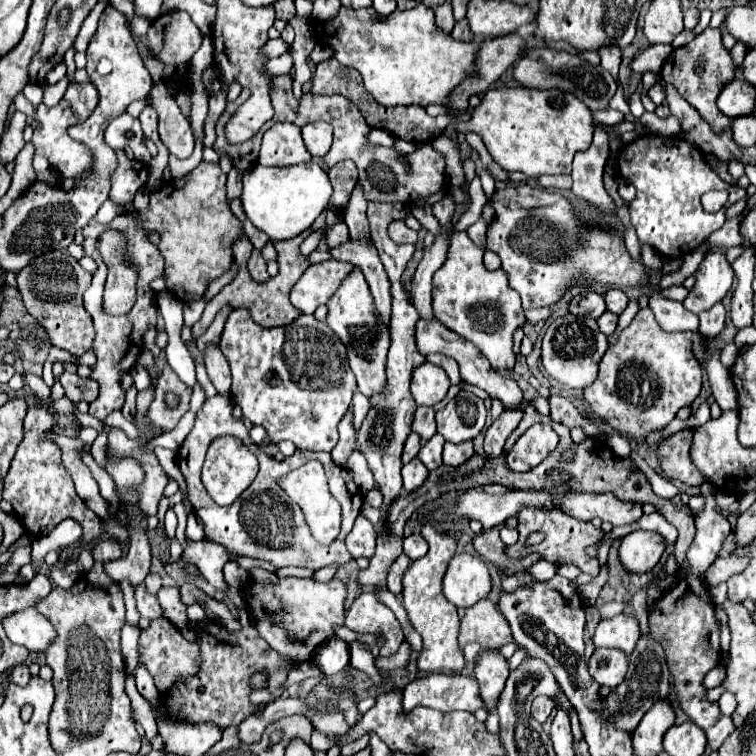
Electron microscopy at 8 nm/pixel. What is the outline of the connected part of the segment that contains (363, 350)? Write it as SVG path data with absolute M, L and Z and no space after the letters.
M358 267L342 281L342 287L334 293L334 297L328 303L328 317L326 323L332 327L332 331L342 339L342 343L348 349L348 363L350 369L358 381L358 389L364 395L374 395L382 391L382 383L386 381L384 365L386 365L386 353L390 347L390 331L384 325L374 299L370 295L368 283L358 271Z

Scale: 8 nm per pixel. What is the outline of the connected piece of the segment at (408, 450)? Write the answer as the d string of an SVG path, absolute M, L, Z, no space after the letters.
M410 433L410 435L408 435L408 439L406 439L406 445L404 445L402 463L410 463L410 461L412 461L412 459L418 455L420 447L422 447L422 441L420 441L420 437L418 437L416 433Z

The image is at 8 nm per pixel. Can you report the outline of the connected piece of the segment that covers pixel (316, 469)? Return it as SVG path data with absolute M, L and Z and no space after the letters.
M308 461L306 465L290 471L288 475L278 479L280 489L300 505L306 523L309 525L312 535L322 545L329 545L339 534L341 528L340 503L330 495L327 477L324 475L324 467L320 461Z

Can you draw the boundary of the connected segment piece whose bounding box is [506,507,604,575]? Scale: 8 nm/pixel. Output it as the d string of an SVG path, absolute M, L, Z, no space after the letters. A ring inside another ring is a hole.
M526 507L526 511L520 513L520 519L524 519L524 523L520 523L518 531L520 531L520 539L518 543L506 547L506 555L512 557L512 559L522 559L524 555L530 555L530 553L540 553L546 561L554 563L554 565L576 565L580 571L584 573L590 573L590 575L596 575L598 573L598 559L596 557L590 557L586 555L586 549L590 545L596 545L602 537L604 537L604 531L602 529L596 529L591 522L578 521L558 509L550 509L550 511L538 511L534 507ZM534 531L544 531L546 533L546 539L536 545L536 547L526 547L526 537Z

